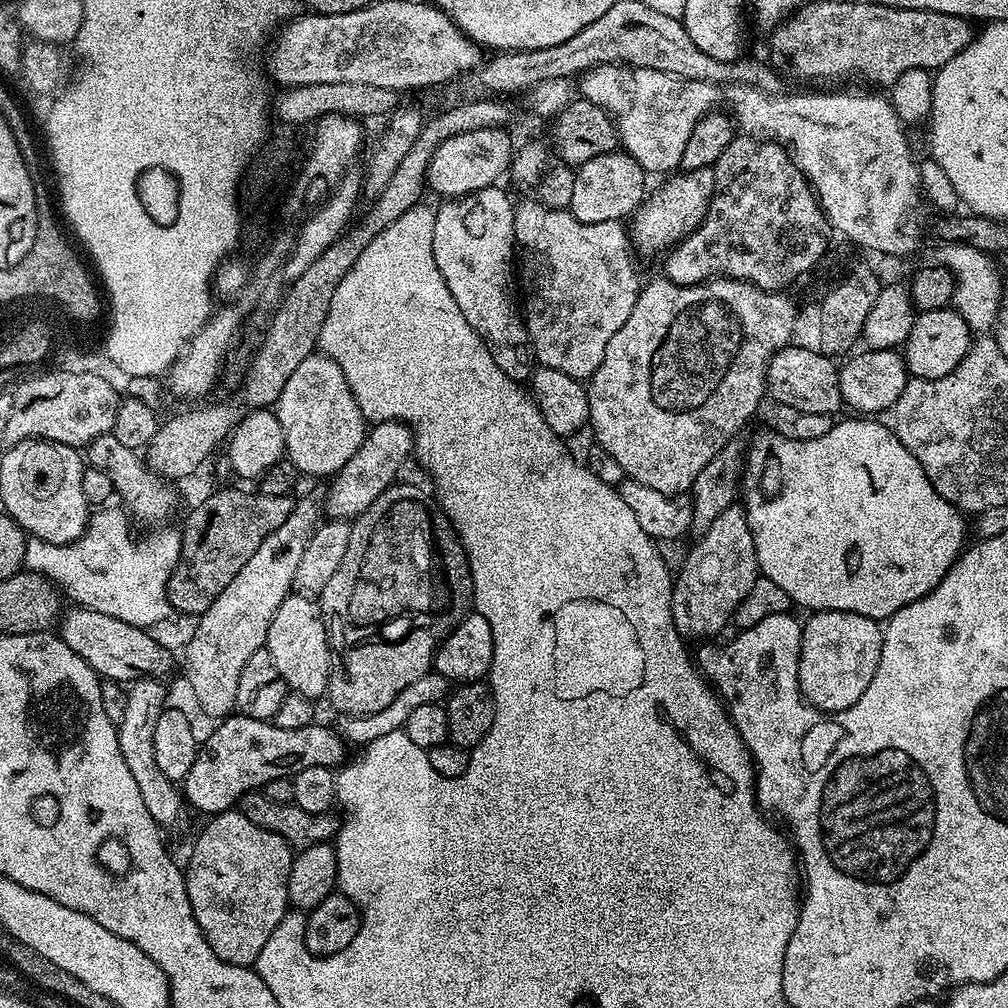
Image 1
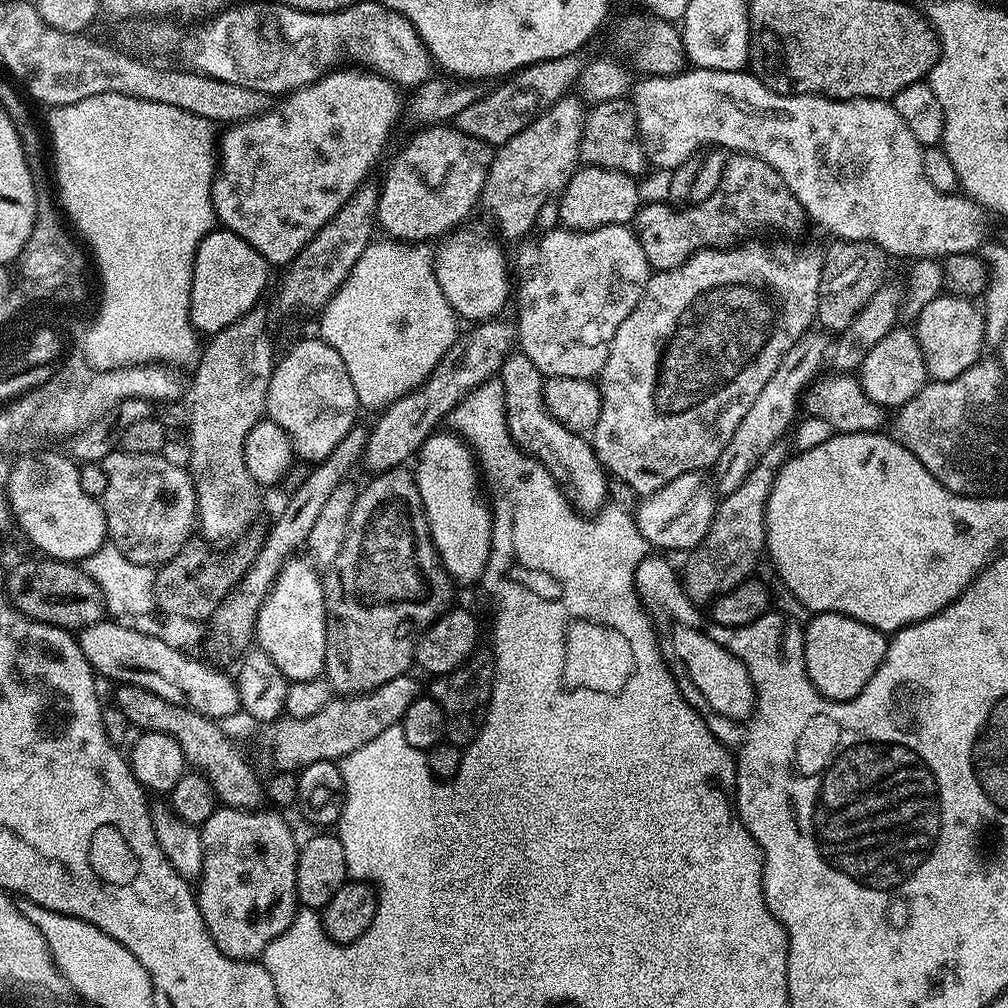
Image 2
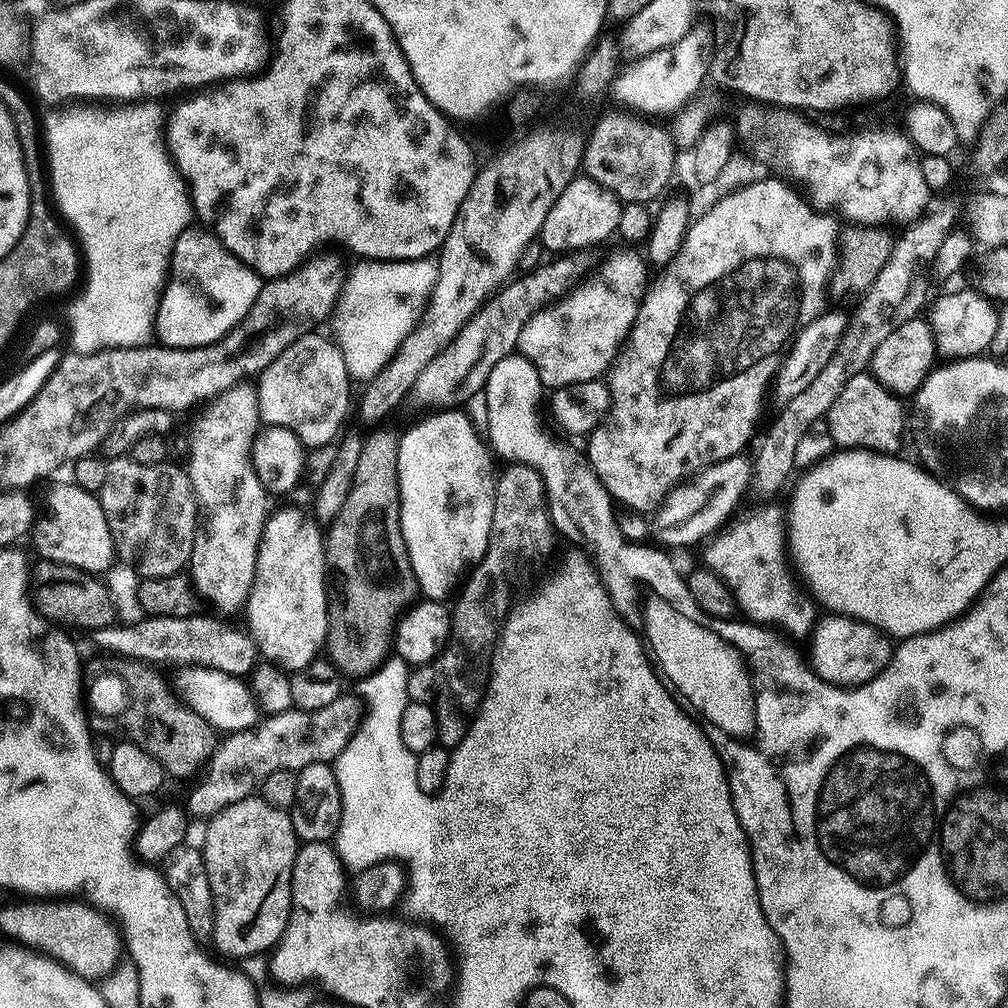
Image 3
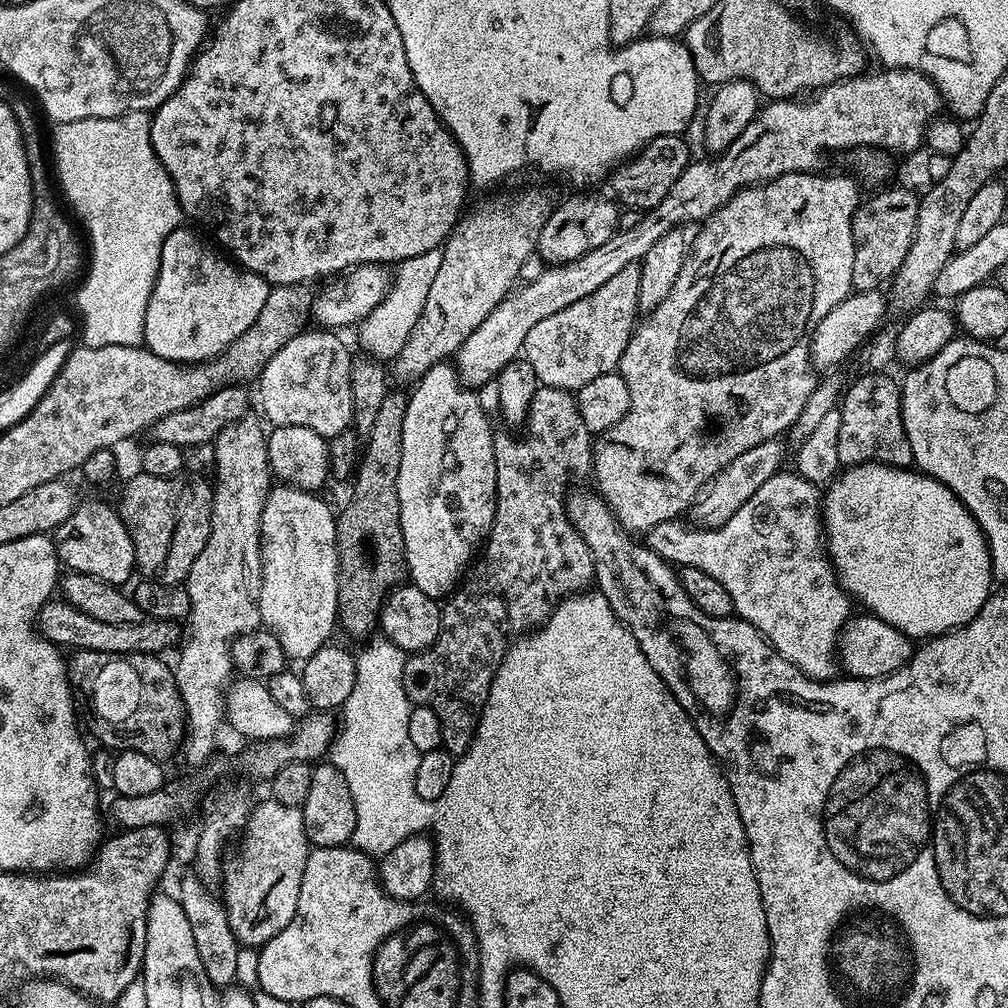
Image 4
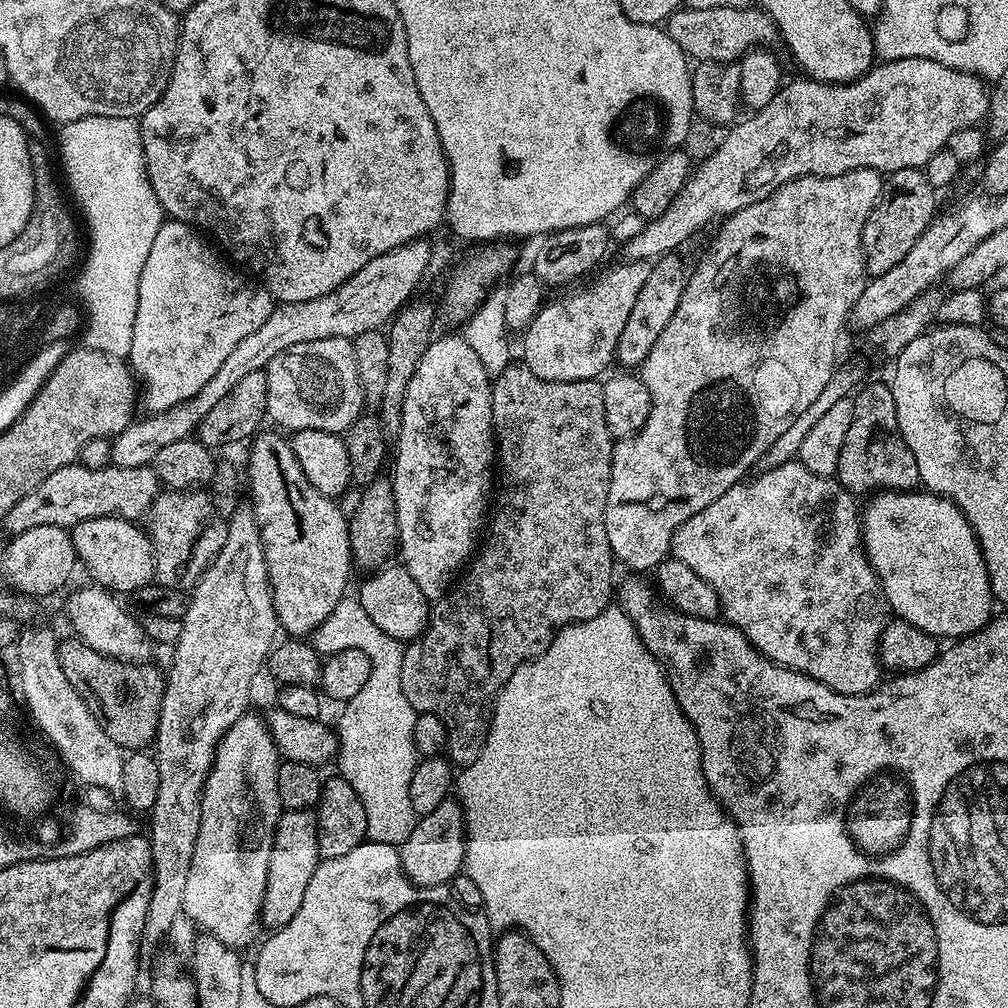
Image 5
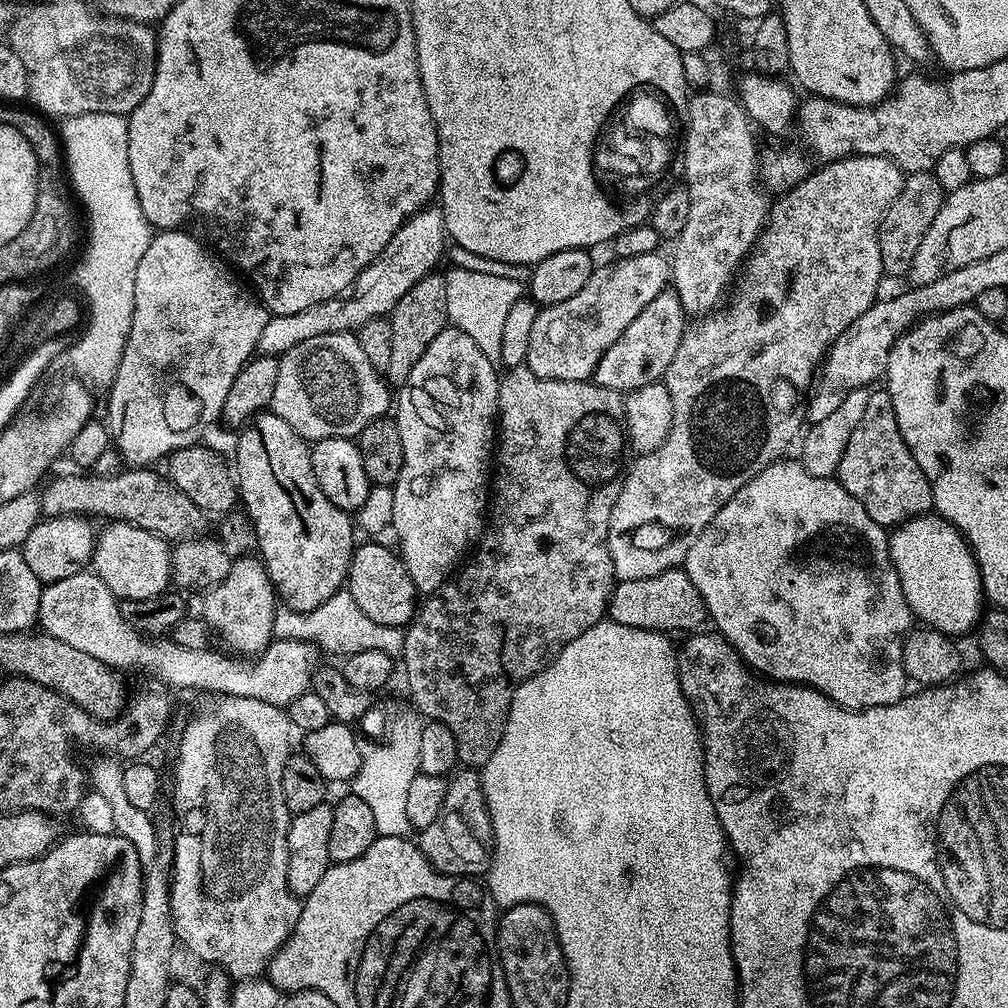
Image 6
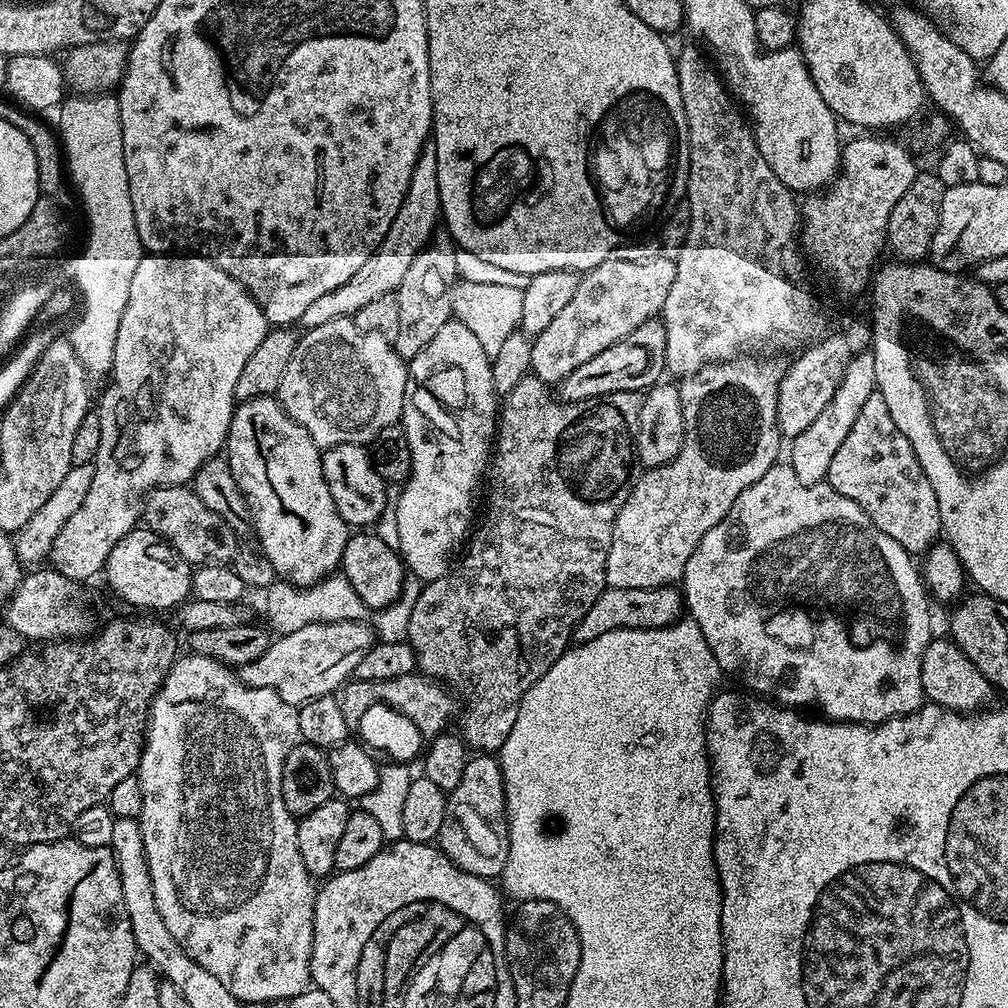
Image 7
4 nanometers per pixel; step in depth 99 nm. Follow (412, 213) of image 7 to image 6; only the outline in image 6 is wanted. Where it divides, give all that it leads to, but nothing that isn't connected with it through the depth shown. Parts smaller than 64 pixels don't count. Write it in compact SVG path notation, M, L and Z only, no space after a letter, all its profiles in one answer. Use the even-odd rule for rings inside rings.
M421 208L392 235L390 242L386 242L386 250L382 250L380 257L370 267L361 270L360 277L347 294L318 306L310 306L310 310L298 310L298 314L269 315L266 327L262 330L262 338L258 338L256 352L279 358L298 342L306 342L306 338L314 338L318 334L356 332L372 319L387 317L402 294L406 294L414 282L429 275L445 252L443 208Z

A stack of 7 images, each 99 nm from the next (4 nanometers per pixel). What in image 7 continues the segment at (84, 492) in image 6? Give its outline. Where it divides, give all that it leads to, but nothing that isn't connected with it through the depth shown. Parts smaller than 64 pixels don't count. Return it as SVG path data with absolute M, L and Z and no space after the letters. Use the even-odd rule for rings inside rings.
M170 484L167 488L153 488L142 501L142 520L151 532L157 532L167 544L178 553L183 560L193 566L206 564L231 565L238 551L238 534L214 510L202 506L202 498L192 491L191 487L179 484Z

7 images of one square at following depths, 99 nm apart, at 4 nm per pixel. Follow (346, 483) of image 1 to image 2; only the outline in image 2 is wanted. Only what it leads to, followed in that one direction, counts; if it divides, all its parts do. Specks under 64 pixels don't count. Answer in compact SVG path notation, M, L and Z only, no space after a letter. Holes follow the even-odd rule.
M497 318L477 323L469 328L472 329L465 336L463 333L452 343L450 350L446 350L446 354L440 359L436 369L428 375L427 380L420 387L415 388L412 392L407 392L377 415L380 417L377 418L376 425L371 425L362 461L363 467L369 468L369 473L385 472L391 468L407 465L419 453L420 447L427 442L428 437L441 427L449 413L461 404L478 385L486 383L487 380L493 379L499 373L501 366L504 365L504 359L514 348L513 325L509 321L507 324L504 318Z

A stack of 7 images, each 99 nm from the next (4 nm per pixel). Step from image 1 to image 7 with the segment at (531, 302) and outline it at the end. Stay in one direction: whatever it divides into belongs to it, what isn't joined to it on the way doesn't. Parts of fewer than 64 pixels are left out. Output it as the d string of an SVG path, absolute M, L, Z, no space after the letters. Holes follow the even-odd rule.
M668 254L659 255L652 256L649 260L613 258L583 273L574 298L570 298L570 303L550 321L550 326L546 326L546 330L542 330L534 337L531 375L537 376L543 384L559 385L560 381L566 378L566 374L578 370L582 362L590 362L594 354L602 354L606 346L614 346L614 342L626 338L626 334L638 330L638 326L642 326L647 320L657 319L663 313L666 294L670 294L670 286L674 286L676 273L675 259Z

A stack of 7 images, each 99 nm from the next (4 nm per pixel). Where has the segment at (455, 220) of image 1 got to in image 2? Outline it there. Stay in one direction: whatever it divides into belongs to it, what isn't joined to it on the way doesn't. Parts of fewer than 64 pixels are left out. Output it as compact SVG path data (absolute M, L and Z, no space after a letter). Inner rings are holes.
M468 226L445 235L439 244L440 249L437 247L434 252L436 277L438 278L438 286L453 312L456 313L457 317L464 319L465 316L466 319L472 320L468 322L497 319L503 313L500 311L508 304L508 296L510 300L510 264L509 261L508 264L504 261L503 250L490 237L483 236L480 232L471 232ZM519 350L509 352L498 373L504 391L504 413L512 440L522 452L539 460L560 484L572 507L581 514L595 514L605 507L610 477L601 466L596 451L581 433L562 426L550 414L544 401L544 381L538 366Z

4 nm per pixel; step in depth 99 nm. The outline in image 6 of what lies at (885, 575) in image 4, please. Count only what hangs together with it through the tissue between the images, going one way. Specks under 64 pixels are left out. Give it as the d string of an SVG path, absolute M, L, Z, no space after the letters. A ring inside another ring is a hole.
M925 514L922 516L915 516L914 519L906 521L905 524L893 527L891 529L889 538L888 538L888 549L890 550L890 558L894 562L894 566L898 570L898 578L902 582L902 590L906 594L906 602L910 606L913 617L917 621L923 622L929 628L937 628L940 632L945 632L947 636L953 638L960 638L960 635L963 632L968 632L977 627L981 623L982 613L986 608L986 597L984 594L984 587L982 586L982 578L980 577L980 571L976 565L976 559L972 553L972 547L966 543L964 540L963 534L959 532L957 528L953 526L949 520L944 520L938 514Z

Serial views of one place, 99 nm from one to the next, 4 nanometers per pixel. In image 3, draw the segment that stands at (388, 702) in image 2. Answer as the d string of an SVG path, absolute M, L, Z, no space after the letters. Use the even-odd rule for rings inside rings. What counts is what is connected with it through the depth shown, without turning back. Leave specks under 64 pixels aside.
M342 692L319 710L291 708L282 714L265 717L255 728L227 735L207 765L208 780L202 781L190 796L189 813L193 817L210 818L226 805L253 795L260 784L277 770L297 772L308 765L335 761L360 728L366 714L363 699L354 694Z

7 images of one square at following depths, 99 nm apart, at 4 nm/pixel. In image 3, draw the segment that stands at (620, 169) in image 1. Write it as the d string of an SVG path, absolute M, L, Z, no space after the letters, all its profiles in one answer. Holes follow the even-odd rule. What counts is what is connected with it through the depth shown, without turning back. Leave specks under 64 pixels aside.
M577 174L550 207L538 239L552 254L574 254L579 248L592 248L617 235L621 207L622 201L610 189L585 174Z

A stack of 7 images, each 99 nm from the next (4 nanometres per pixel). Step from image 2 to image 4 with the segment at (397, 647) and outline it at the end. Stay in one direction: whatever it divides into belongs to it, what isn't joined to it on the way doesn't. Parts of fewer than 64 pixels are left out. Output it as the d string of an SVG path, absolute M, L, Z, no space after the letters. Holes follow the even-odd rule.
M392 390L382 401L375 422L362 455L355 468L352 497L344 509L339 509L336 521L336 549L340 559L340 577L338 578L338 624L352 636L367 637L371 628L378 624L380 608L384 599L393 588L405 583L408 576L408 563L404 557L406 541L402 538L400 525L400 503L398 502L398 466L402 466L402 422L406 422L406 406L409 393L404 390Z

